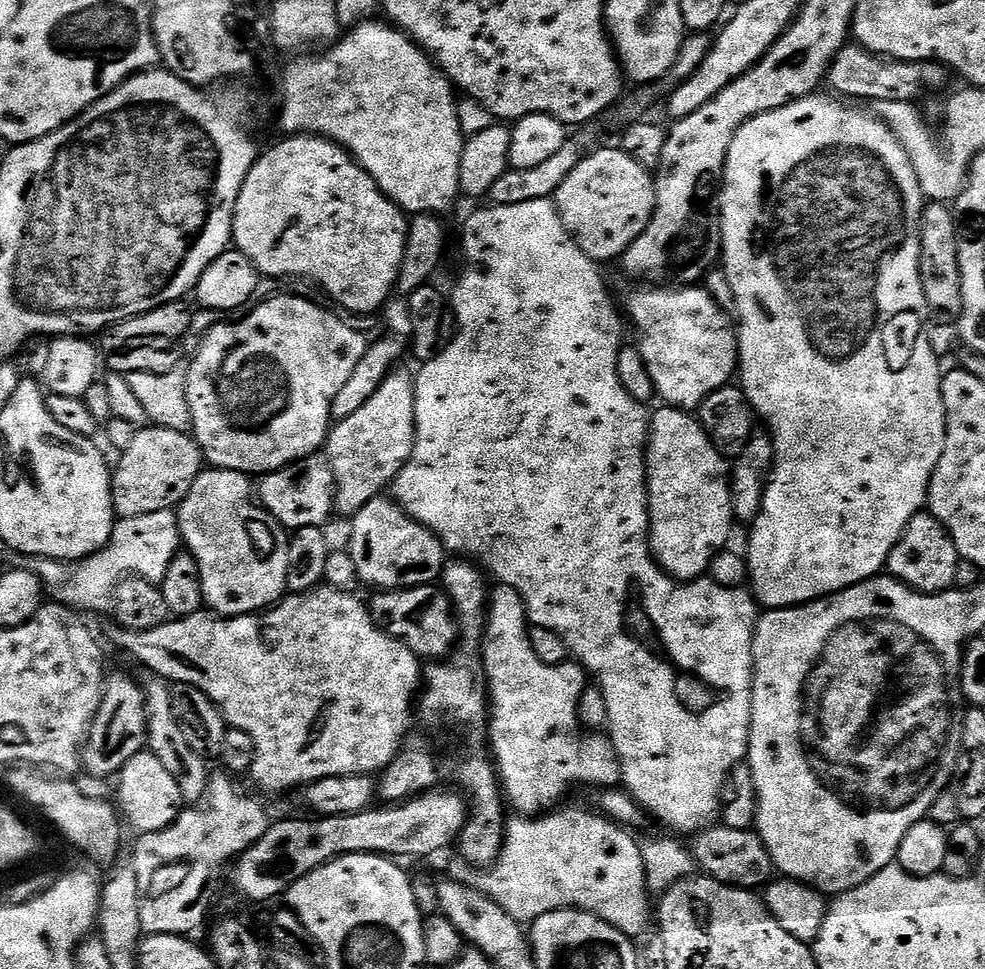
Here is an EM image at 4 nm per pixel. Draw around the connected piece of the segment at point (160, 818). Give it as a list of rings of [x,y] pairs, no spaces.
[[[147,750],[134,754],[130,762],[123,764],[114,783],[117,800],[115,803],[118,805],[119,815],[126,821],[128,828],[137,828],[137,833],[161,831],[173,824],[185,807],[176,780],[166,774],[166,766],[162,766],[162,761],[154,758],[154,754]]]

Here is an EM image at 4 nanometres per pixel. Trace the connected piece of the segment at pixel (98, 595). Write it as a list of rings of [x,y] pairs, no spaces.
[[[170,508],[158,510],[158,514],[138,514],[138,518],[117,519],[112,526],[108,545],[84,560],[61,562],[38,556],[17,555],[14,564],[38,577],[44,584],[45,593],[55,603],[66,604],[81,613],[104,612],[107,608],[109,611],[113,607],[116,587],[121,580],[140,576],[157,586],[163,582],[166,570],[170,570],[170,562],[174,562],[176,553],[182,548],[178,539],[179,527],[179,515]]]

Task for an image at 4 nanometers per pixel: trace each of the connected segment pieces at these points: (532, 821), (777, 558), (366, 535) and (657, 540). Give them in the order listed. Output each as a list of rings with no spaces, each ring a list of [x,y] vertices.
[[[578,808],[559,809],[535,818],[517,815],[504,826],[504,844],[500,856],[490,868],[483,869],[474,881],[489,899],[515,920],[531,922],[559,908],[579,908],[592,912],[607,924],[614,925],[629,938],[643,932],[648,922],[648,888],[655,894],[663,894],[679,880],[689,879],[694,872],[691,851],[676,840],[652,840],[644,848],[644,858],[637,842],[627,829],[621,828],[599,813]]]
[[[820,95],[804,96],[801,100],[795,100],[794,103],[787,104],[784,108],[779,108],[773,112],[763,112],[762,115],[746,121],[734,134],[734,138],[730,142],[722,187],[718,193],[720,234],[722,237],[722,271],[728,275],[728,281],[736,299],[734,312],[740,315],[740,324],[738,320],[738,384],[739,387],[744,389],[746,398],[751,402],[753,413],[759,419],[761,416],[768,423],[769,429],[767,428],[767,431],[772,437],[772,445],[776,455],[772,459],[772,471],[769,472],[764,486],[764,497],[762,498],[760,513],[756,515],[755,520],[750,525],[752,533],[748,536],[748,552],[746,551],[750,591],[757,601],[768,610],[794,608],[810,604],[813,600],[822,600],[825,596],[832,596],[834,593],[846,590],[850,586],[861,584],[864,580],[870,580],[873,576],[881,575],[885,571],[894,546],[902,538],[910,518],[917,516],[927,505],[928,487],[932,481],[934,470],[938,466],[938,458],[942,458],[942,450],[946,446],[946,418],[944,417],[944,403],[942,402],[942,390],[940,389],[942,367],[940,368],[939,362],[936,361],[939,360],[938,354],[932,349],[932,337],[929,329],[926,327],[930,320],[930,313],[926,298],[922,294],[922,278],[918,270],[920,216],[924,212],[926,198],[918,186],[918,178],[914,174],[914,166],[910,162],[906,150],[902,150],[902,146],[896,141],[895,134],[875,114],[871,111],[863,112],[860,109],[863,107],[853,106],[848,102],[841,102],[831,95],[828,95],[829,97]]]
[[[384,494],[374,497],[351,517],[350,524],[352,533],[346,551],[354,558],[354,570],[358,570],[361,585],[369,584],[372,590],[417,588],[423,584],[435,585],[443,577],[444,544],[430,529],[407,516],[395,499]]]
[[[660,406],[660,409],[657,412],[653,411],[650,416],[646,467],[648,470],[648,544],[652,547],[652,557],[660,565],[660,569],[667,572],[674,580],[691,582],[701,579],[712,565],[712,559],[716,557],[717,551],[729,547],[728,539],[732,536],[734,517],[732,515],[732,482],[729,461],[710,442],[710,438],[704,433],[704,427],[700,425],[699,419],[695,415],[671,406]]]

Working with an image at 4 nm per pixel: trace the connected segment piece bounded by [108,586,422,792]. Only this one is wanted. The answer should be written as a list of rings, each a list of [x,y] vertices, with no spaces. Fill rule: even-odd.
[[[321,586],[312,588],[309,592],[285,595],[275,606],[250,616],[221,618],[201,610],[189,616],[169,619],[168,623],[145,632],[131,632],[128,628],[112,626],[108,632],[108,640],[116,648],[125,648],[126,651],[132,652],[133,658],[138,663],[144,664],[140,666],[161,676],[163,680],[172,684],[189,684],[202,690],[202,694],[206,694],[215,702],[216,707],[220,709],[225,721],[231,727],[246,730],[246,734],[254,738],[256,757],[250,779],[264,792],[288,792],[291,788],[303,789],[322,778],[366,776],[379,773],[387,768],[394,757],[399,756],[405,747],[404,739],[407,738],[408,731],[412,728],[412,708],[414,712],[414,701],[417,699],[418,689],[422,684],[422,664],[405,644],[385,634],[372,621],[369,605],[365,601],[363,604],[360,598],[359,595],[351,592],[339,592],[336,588]]]

